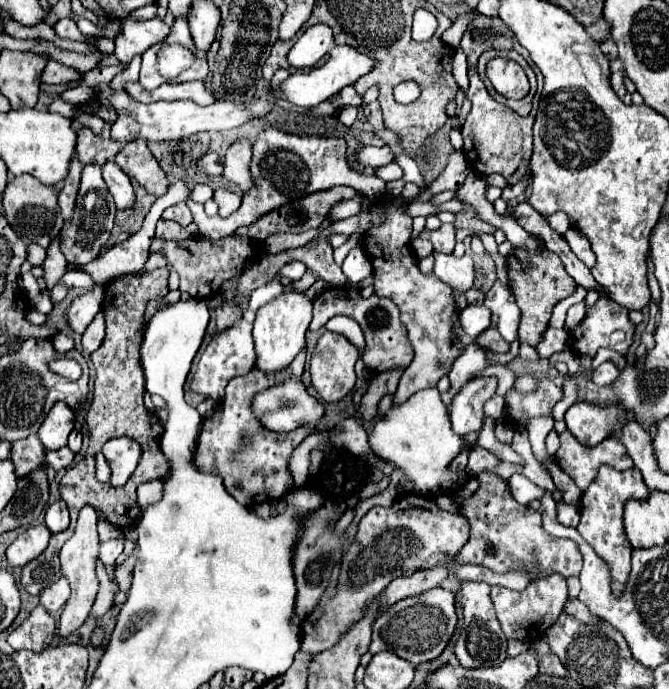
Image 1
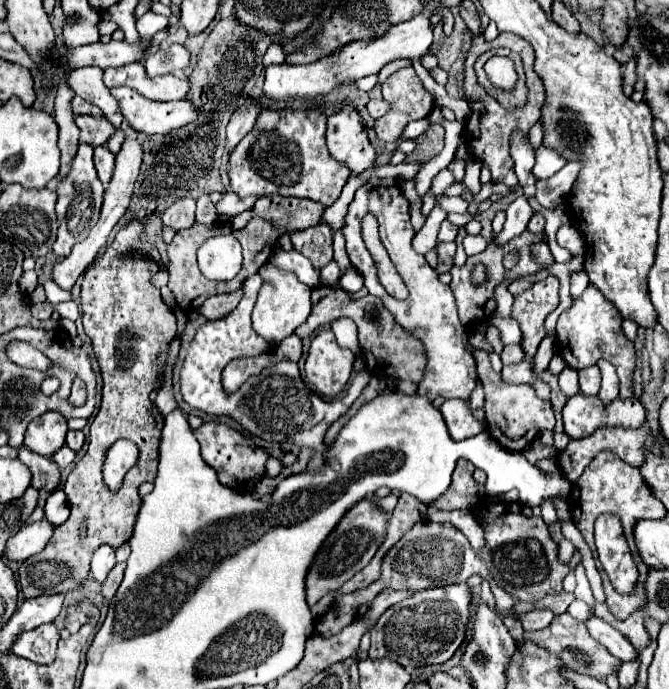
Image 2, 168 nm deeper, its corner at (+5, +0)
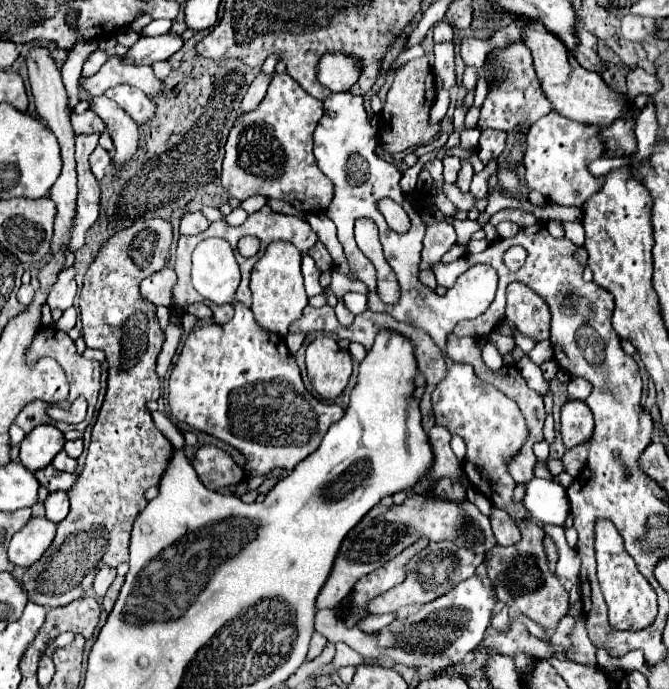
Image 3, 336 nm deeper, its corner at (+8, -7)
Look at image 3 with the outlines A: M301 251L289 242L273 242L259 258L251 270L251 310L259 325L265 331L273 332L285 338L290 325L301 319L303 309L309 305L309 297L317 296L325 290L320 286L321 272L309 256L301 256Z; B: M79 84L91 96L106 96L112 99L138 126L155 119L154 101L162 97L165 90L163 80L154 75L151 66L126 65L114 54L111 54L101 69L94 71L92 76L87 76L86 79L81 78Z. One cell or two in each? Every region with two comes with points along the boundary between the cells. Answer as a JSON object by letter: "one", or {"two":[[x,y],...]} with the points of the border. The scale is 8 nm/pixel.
{"A":{"two":[[303,256],[300,260],[300,271],[304,289],[309,296]]},"B":{"two":[[104,95],[103,93],[110,87],[119,84],[129,84],[139,88],[153,101]]}}

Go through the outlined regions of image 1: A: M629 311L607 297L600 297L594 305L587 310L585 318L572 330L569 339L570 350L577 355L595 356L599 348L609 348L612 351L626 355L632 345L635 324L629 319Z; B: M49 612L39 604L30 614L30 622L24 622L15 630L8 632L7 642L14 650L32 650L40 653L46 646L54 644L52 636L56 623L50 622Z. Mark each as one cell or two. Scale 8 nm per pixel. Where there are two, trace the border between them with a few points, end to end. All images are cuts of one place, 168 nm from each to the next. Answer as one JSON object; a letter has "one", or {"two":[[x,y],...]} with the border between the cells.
{"A":"one","B":"one"}

